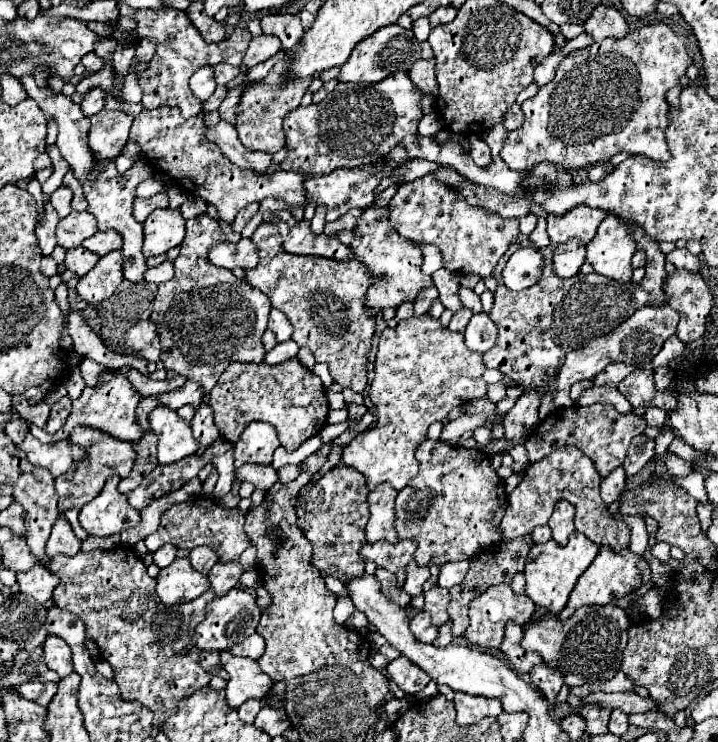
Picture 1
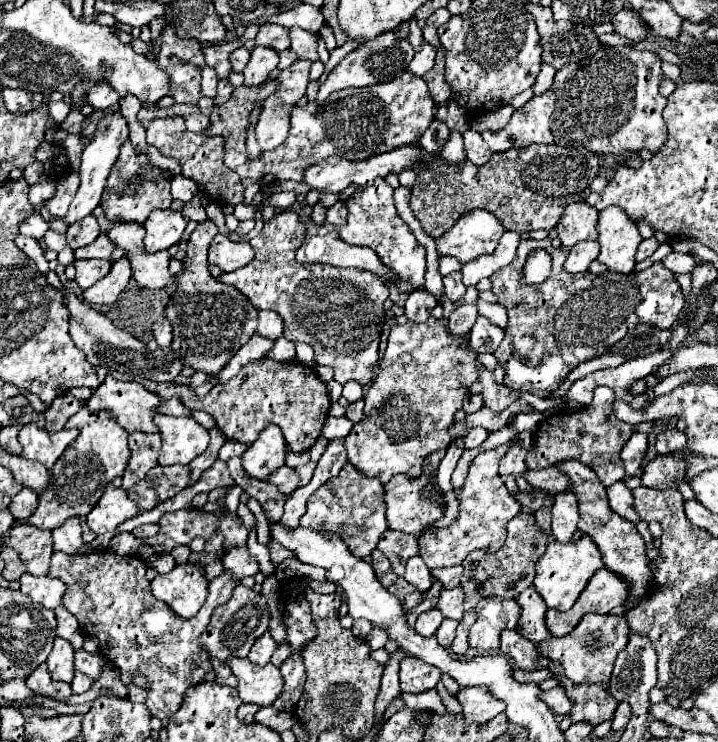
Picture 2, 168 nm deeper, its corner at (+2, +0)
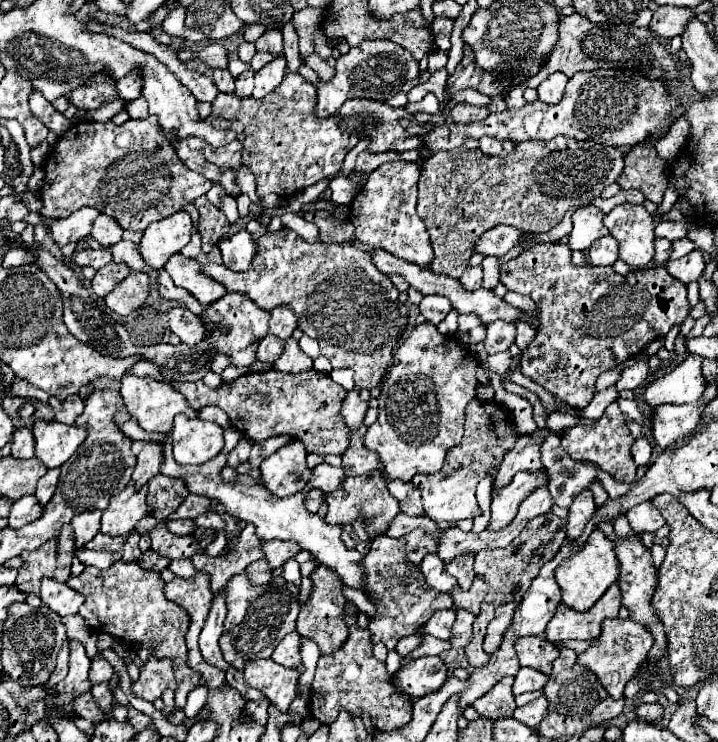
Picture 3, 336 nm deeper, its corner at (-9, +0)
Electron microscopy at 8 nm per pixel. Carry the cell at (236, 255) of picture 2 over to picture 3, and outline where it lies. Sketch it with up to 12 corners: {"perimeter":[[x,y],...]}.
{"perimeter":[[247,230],[217,246],[223,264],[237,272],[251,268],[255,242]]}

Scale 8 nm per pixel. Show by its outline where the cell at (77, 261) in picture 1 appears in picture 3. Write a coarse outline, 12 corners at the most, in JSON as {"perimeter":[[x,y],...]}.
{"perimeter":[[115,262],[97,270],[91,288],[105,298],[123,278],[127,264]]}

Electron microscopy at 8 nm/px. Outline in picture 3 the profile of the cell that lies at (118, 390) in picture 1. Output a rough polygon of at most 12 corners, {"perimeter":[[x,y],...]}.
{"perimeter":[[121,378],[129,414],[147,432],[169,432],[177,414],[195,418],[169,382]]}

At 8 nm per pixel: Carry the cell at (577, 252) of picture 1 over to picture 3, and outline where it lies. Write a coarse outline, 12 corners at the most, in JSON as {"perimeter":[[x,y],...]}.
{"perimeter":[[603,236],[587,254],[591,266],[613,266],[619,258],[619,242]]}

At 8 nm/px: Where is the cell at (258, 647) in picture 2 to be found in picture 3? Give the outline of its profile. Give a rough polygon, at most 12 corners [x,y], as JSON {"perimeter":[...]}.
{"perimeter":[[291,632],[271,658],[283,666],[301,664],[301,636]]}

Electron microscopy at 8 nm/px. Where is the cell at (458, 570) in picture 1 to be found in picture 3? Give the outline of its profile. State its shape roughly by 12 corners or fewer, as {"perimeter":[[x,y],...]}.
{"perimeter":[[467,554],[447,562],[447,572],[457,578],[463,590],[475,580],[473,560]]}

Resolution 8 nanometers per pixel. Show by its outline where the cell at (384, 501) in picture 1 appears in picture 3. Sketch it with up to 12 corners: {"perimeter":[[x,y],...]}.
{"perimeter":[[467,406],[461,444],[437,474],[417,474],[431,520],[481,514],[477,482],[515,446],[511,412]]}

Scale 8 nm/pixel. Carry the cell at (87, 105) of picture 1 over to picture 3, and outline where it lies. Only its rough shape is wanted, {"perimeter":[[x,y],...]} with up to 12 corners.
{"perimeter":[[129,74],[117,82],[123,100],[137,100],[143,90],[139,74]]}

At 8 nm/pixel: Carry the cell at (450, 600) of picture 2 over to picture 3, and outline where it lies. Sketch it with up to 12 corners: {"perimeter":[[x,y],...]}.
{"perimeter":[[477,578],[467,592],[451,590],[455,608],[479,614],[487,582]]}

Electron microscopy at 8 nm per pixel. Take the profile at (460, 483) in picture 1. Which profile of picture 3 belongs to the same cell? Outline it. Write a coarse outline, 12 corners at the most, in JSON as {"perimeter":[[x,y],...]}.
{"perimeter":[[519,436],[499,466],[495,492],[517,472],[539,472],[543,438]]}

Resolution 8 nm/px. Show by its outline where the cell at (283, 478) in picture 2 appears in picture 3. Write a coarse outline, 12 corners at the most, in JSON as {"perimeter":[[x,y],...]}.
{"perimeter":[[319,464],[309,484],[323,492],[343,488],[343,468]]}

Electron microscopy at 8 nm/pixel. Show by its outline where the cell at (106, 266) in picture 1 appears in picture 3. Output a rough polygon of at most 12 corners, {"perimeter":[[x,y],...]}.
{"perimeter":[[131,272],[105,298],[107,306],[129,316],[149,296],[149,276]]}

